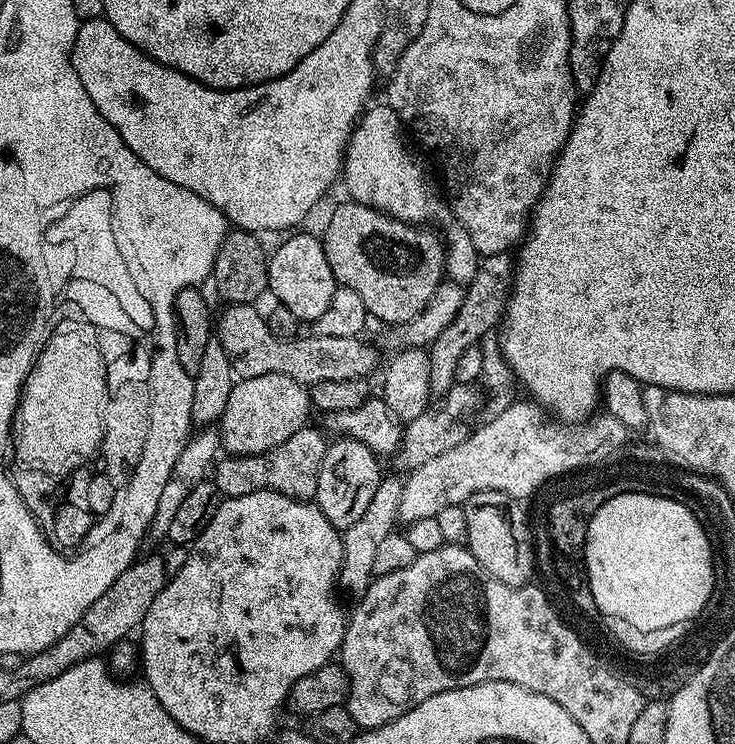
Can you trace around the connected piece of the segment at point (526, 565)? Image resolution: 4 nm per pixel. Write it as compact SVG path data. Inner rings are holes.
M486 490L471 496L462 507L466 516L464 540L468 552L474 554L478 566L482 566L482 570L486 570L490 578L498 578L498 582L506 582L506 586L525 587L537 571L536 556L530 554L527 548L522 550L514 546L516 540L512 540L512 534L520 533L517 526L506 528L506 522L510 520L510 512L518 509L514 498L498 490Z

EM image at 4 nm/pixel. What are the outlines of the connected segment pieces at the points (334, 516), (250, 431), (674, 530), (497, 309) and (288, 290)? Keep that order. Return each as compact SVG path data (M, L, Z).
M336 438L329 443L322 458L322 470L318 470L318 490L314 502L322 510L322 514L330 518L333 526L343 530L354 526L354 522L362 518L382 479L379 463L381 461L370 450L370 446L362 446L362 442L357 440Z
M258 374L258 378L237 379L236 385L230 390L230 402L226 402L226 410L218 421L223 451L229 456L249 456L274 450L274 446L282 446L286 438L294 438L298 429L309 423L308 411L312 412L313 408L309 389L294 378L286 378L286 374Z
M648 496L612 500L612 504L592 520L588 564L592 568L592 588L596 588L600 608L612 612L612 616L624 616L624 620L632 620L632 624L640 624L640 628L660 628L660 624L683 622L684 616L692 616L692 612L704 604L708 581L715 579L711 547L701 526L680 508L680 504L648 500Z
M508 252L494 254L481 259L478 274L464 288L462 306L458 306L458 314L454 314L454 322L438 334L438 338L427 349L430 358L430 390L432 396L443 398L457 383L456 371L460 368L460 359L479 345L487 331L495 329L504 319L504 308L508 304L508 296L512 292L514 260Z
M299 232L292 234L297 236L284 238L289 240L284 240L276 249L271 249L268 258L268 292L276 295L275 303L290 310L294 318L311 322L326 311L326 306L330 306L330 298L334 298L334 290L338 285L330 270L330 262L326 262L323 239L319 235Z

